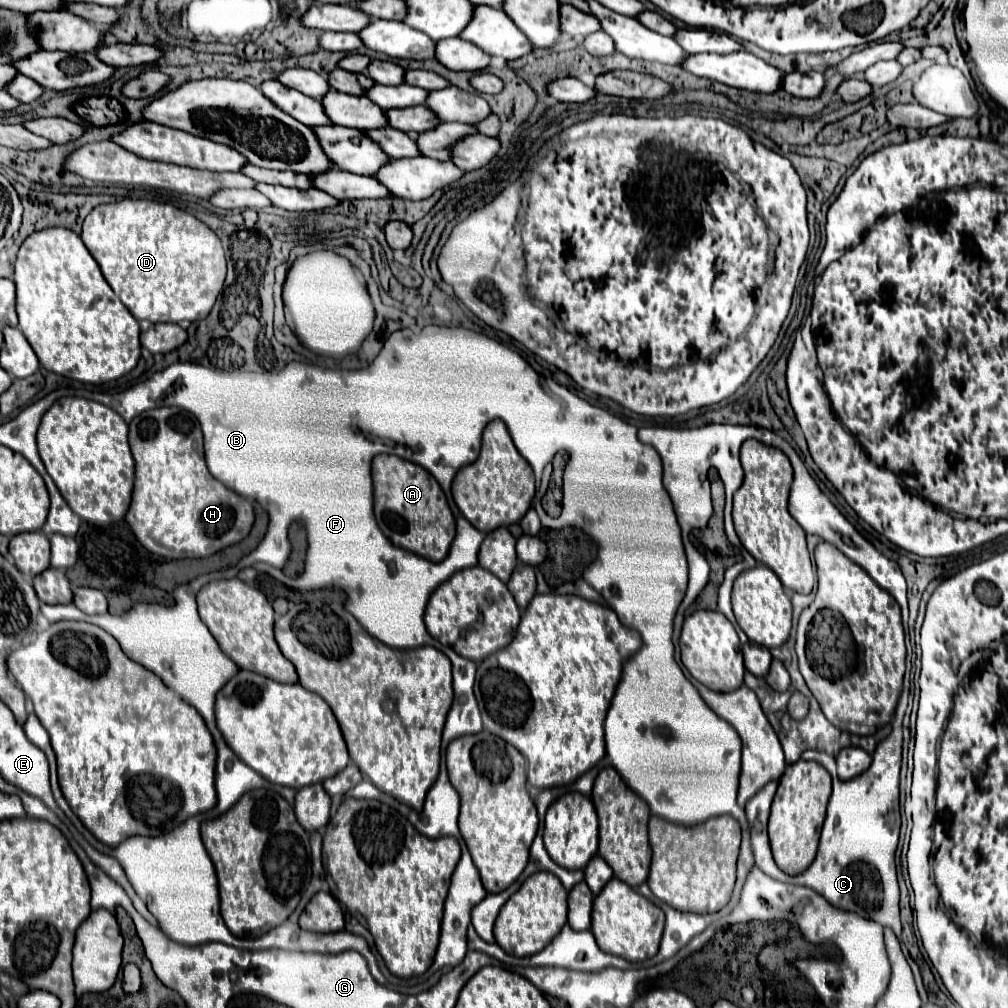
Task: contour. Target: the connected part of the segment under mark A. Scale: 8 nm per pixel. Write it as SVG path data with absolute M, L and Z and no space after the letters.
M377 454L371 466L375 518L381 532L399 548L441 562L455 538L455 520L439 482L421 466L391 454Z

